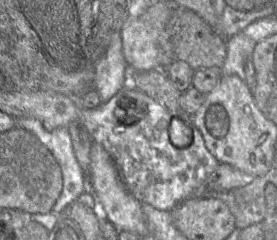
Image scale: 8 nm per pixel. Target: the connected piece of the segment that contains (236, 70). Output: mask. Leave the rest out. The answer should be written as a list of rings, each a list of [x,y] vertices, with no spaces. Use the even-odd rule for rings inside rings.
[[[243,31],[226,39],[227,54],[221,67],[222,75],[237,75],[245,81],[244,66],[248,59],[252,59],[252,54],[256,42],[246,36]]]

